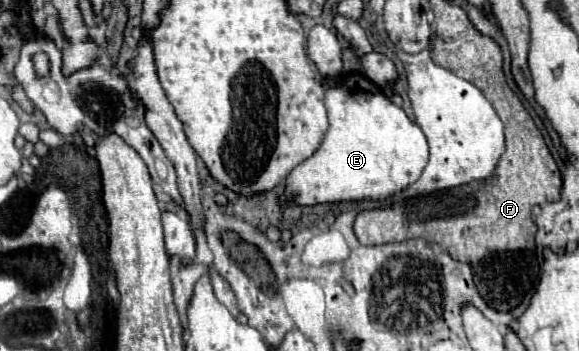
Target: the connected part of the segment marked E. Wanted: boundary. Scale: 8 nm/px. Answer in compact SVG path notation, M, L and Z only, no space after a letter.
M362 72L344 74L340 84L326 88L324 104L330 128L314 156L288 174L286 200L296 200L298 206L386 200L420 178L428 162L428 142L422 128Z

